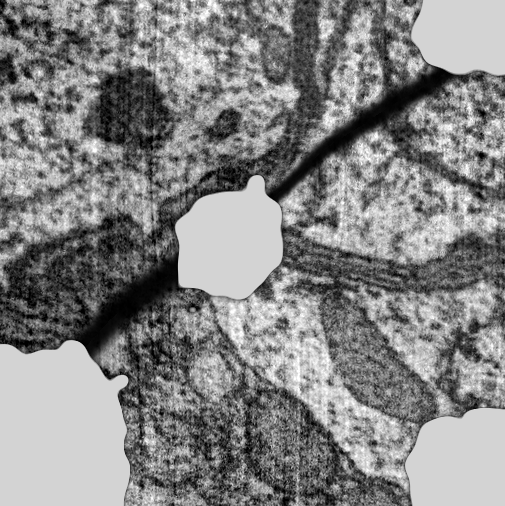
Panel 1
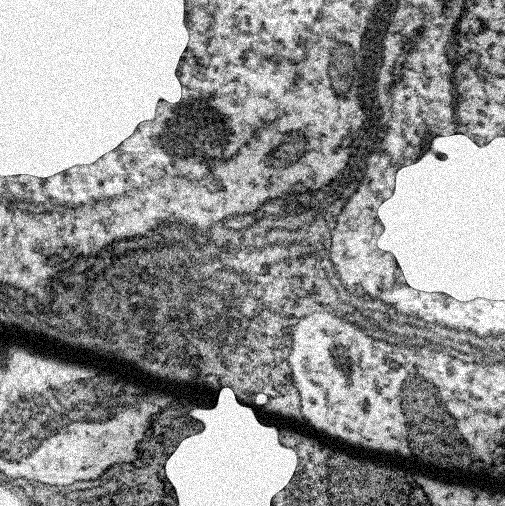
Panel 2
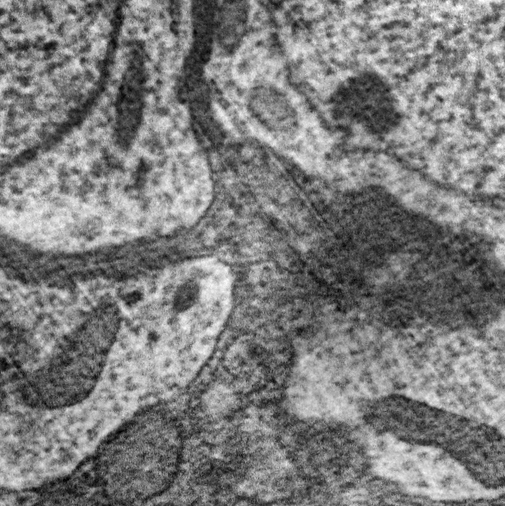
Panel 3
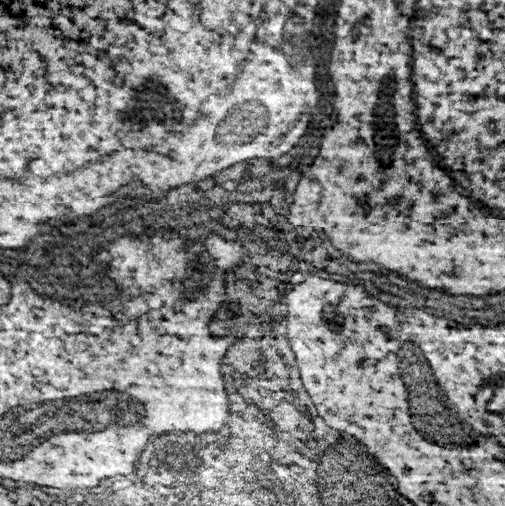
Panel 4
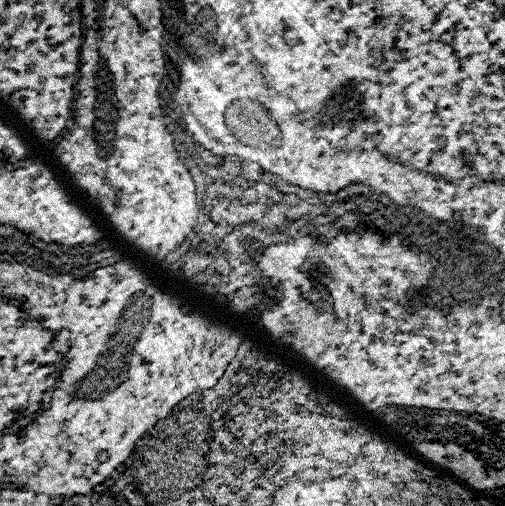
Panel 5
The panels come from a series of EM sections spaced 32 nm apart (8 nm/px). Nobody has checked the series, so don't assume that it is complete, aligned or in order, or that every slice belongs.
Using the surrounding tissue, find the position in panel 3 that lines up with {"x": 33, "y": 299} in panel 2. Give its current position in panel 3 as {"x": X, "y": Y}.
{"x": 496, "y": 279}

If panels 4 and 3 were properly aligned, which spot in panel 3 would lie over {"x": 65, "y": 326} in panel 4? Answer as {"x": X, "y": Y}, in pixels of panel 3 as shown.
{"x": 450, "y": 340}

